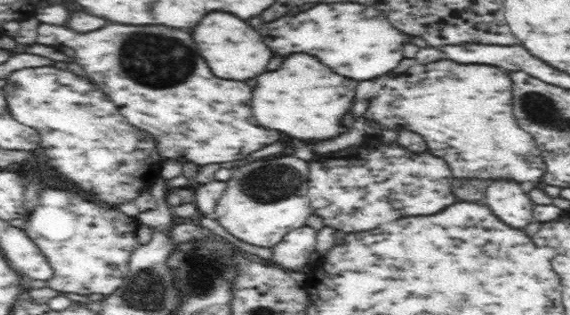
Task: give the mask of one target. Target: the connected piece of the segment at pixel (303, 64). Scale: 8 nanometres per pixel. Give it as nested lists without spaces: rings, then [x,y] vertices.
[[[298,53],[298,57],[286,57],[280,71],[266,71],[262,77],[256,77],[252,113],[262,127],[282,131],[302,141],[332,139],[344,133],[342,115],[352,107],[356,85],[357,81],[338,77],[338,73],[332,73],[332,69],[326,69],[308,53]]]

